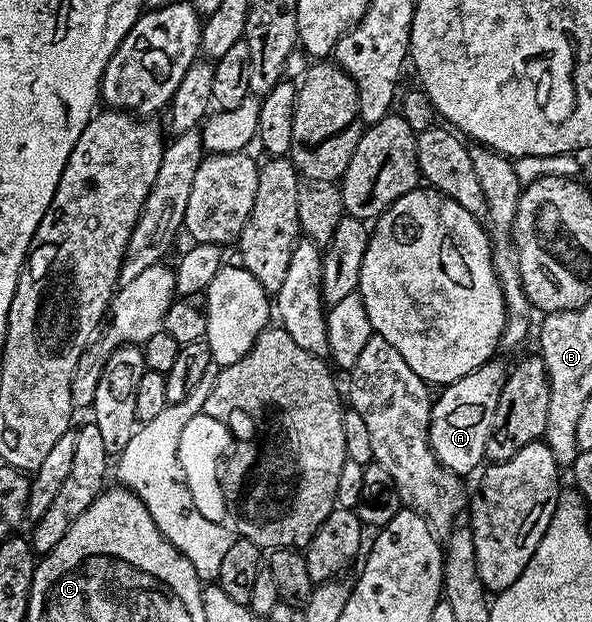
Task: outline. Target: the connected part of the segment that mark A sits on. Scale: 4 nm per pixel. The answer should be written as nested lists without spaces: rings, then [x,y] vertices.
[[[493,360],[462,376],[462,380],[448,383],[439,391],[440,395],[435,395],[430,412],[428,439],[434,456],[447,470],[468,476],[476,465],[479,467],[485,461],[486,436],[494,420],[494,408],[498,408],[498,396],[504,387],[505,377],[506,366],[499,360]]]

